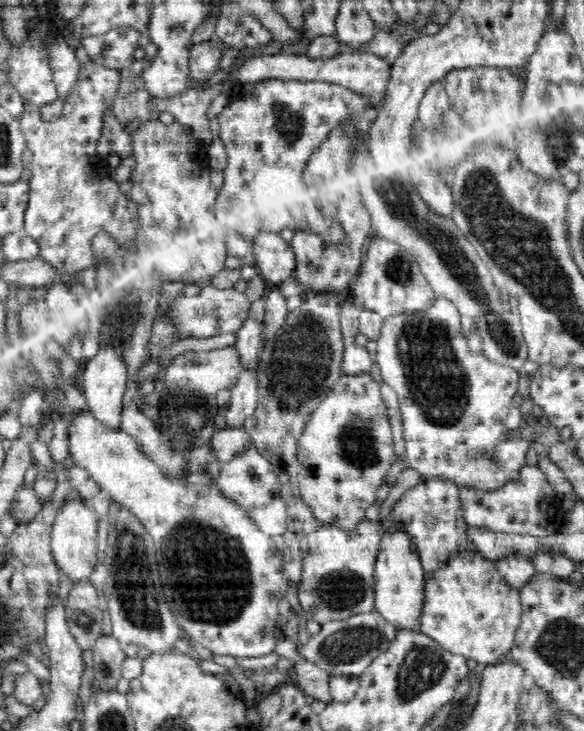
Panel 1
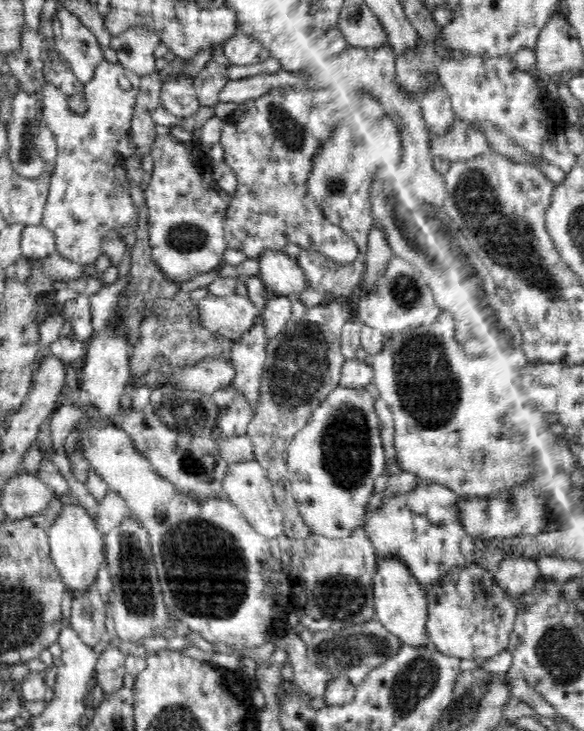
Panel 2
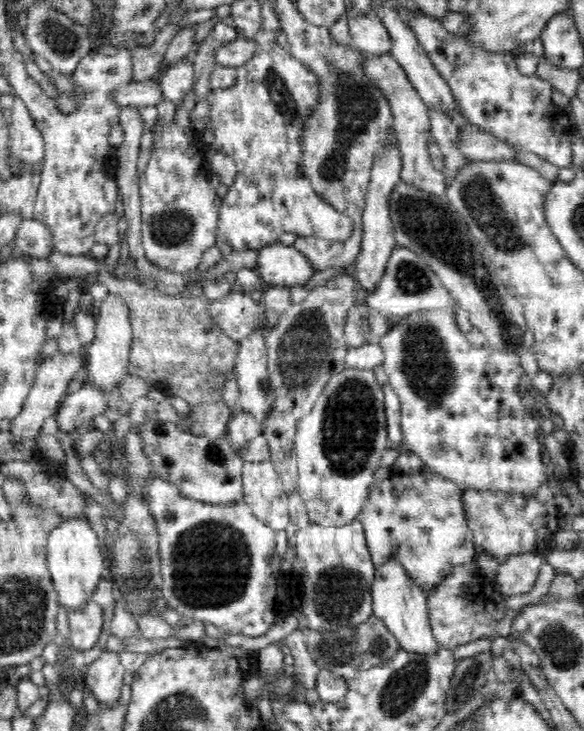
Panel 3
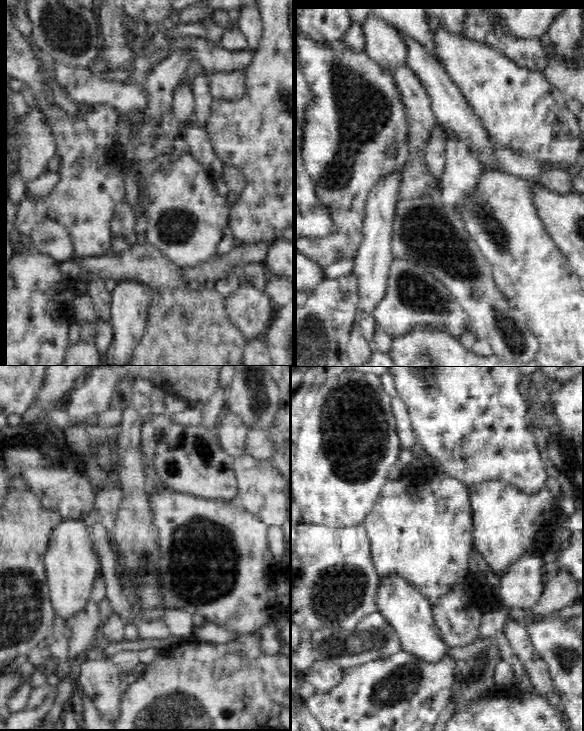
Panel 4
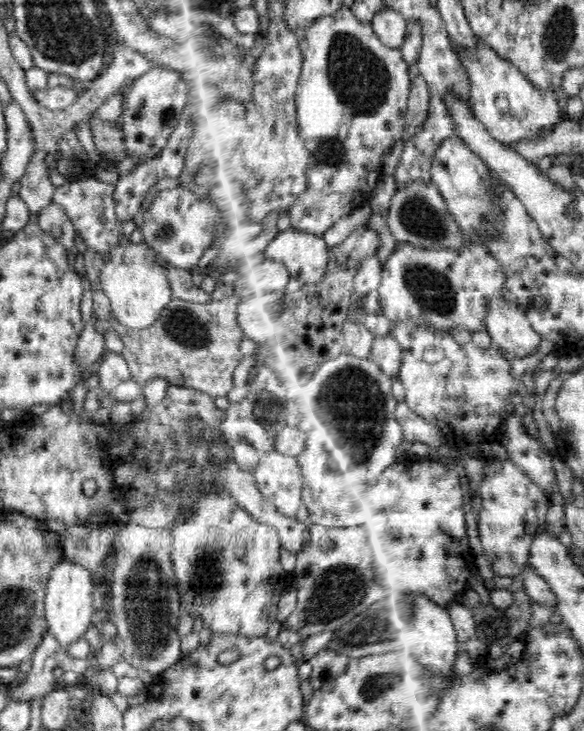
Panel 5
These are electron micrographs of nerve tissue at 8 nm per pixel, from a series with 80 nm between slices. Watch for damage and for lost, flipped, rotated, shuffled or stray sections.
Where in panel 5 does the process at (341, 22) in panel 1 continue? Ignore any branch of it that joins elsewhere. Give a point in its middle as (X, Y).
(391, 28)

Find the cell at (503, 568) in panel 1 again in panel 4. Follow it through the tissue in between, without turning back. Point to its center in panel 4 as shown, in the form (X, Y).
(522, 587)

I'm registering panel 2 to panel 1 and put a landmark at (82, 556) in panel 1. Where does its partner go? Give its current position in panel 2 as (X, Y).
(82, 552)

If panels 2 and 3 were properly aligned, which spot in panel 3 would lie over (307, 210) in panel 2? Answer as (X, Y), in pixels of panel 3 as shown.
(301, 196)

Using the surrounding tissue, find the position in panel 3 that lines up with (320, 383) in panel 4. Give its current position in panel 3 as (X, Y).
(321, 380)

